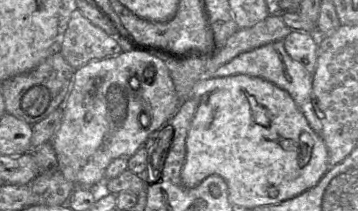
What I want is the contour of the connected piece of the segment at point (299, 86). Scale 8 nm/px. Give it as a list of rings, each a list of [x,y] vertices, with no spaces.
[[[275,41],[251,51],[241,53],[230,62],[220,66],[210,76],[225,77],[238,74],[257,76],[286,90],[297,104],[299,110],[305,115],[311,128],[318,135],[322,136],[322,123],[315,112],[313,103],[313,75],[301,63],[291,58],[285,50],[283,41]]]

